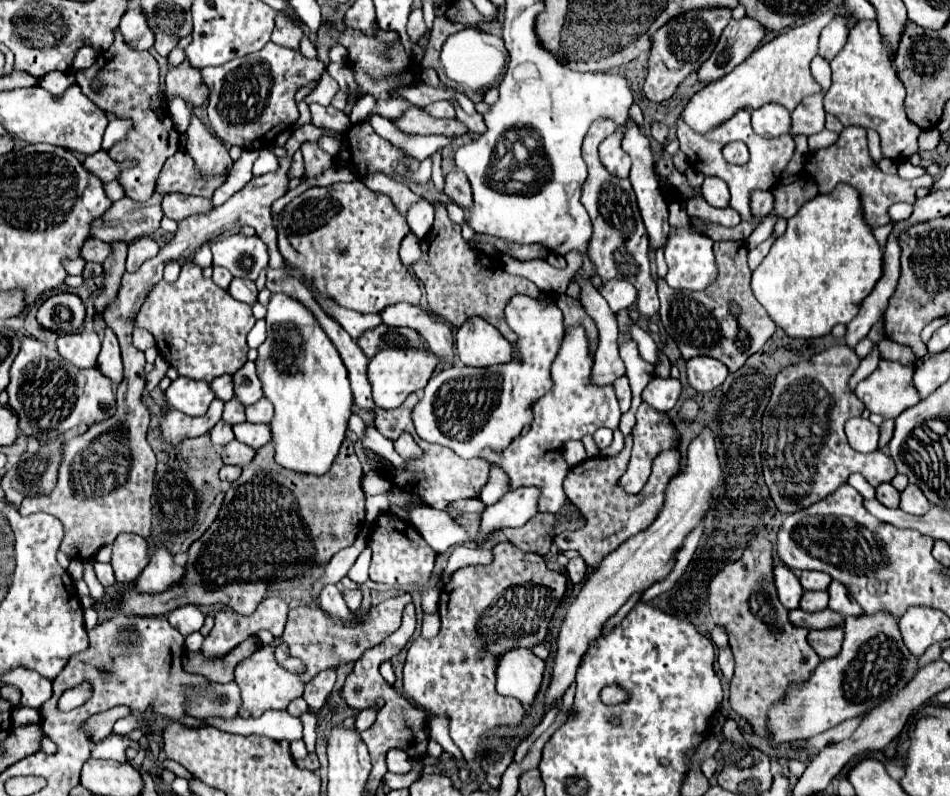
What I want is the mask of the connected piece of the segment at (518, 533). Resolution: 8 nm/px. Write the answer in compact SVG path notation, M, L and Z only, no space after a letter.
M537 513L523 527L517 527L517 529L505 527L501 531L517 549L545 555L551 547L551 527L555 527L555 519L551 519L551 515Z

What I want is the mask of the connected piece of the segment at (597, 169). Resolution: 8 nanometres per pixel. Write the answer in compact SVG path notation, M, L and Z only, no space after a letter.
M597 121L591 125L583 139L583 159L589 167L589 177L583 187L581 203L587 209L591 223L593 223L593 235L589 239L587 255L591 263L595 263L595 271L601 279L623 279L629 283L635 283L637 287L637 307L643 317L655 319L659 313L659 299L657 299L657 287L655 279L651 275L649 267L649 237L645 231L645 225L641 221L641 213L635 201L635 193L631 189L629 179L619 179L611 175L597 157L599 143L611 135L617 129L613 121Z

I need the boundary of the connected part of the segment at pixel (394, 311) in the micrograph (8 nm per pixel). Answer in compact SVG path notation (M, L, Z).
M399 303L383 309L381 319L385 325L391 325L391 327L411 327L419 331L419 335L425 339L433 355L439 355L439 359L445 363L453 361L455 341L453 341L451 327L443 323L443 319L437 319L427 309L421 309L419 305Z

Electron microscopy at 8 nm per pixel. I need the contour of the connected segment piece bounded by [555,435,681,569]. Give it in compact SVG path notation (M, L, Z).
M627 435L624 448L618 455L615 457L597 455L597 457L585 459L583 463L571 467L565 477L565 493L569 497L569 501L579 507L579 511L583 513L587 523L579 531L565 531L563 535L557 535L555 545L561 551L567 551L567 549L579 551L581 557L585 559L585 563L593 569L603 561L603 557L607 557L611 551L615 551L621 543L625 543L629 537L641 533L643 529L647 529L653 523L653 519L663 509L669 481L681 469L681 453L677 449L679 447L679 443L677 443L671 449L661 451L653 459L651 477L639 495L621 493L621 489L615 483L618 483L621 473L627 469L632 446L633 437Z

